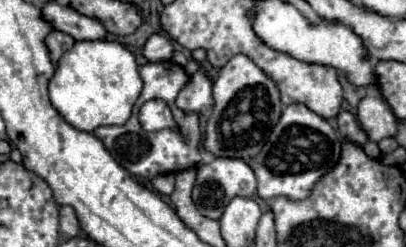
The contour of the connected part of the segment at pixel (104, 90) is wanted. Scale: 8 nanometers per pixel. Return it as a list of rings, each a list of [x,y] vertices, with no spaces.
[[[94,40],[94,42],[76,42],[72,50],[68,50],[60,62],[58,68],[48,84],[50,100],[54,108],[62,114],[62,118],[72,124],[78,130],[94,132],[98,126],[122,126],[126,118],[132,114],[132,106],[138,100],[142,92],[142,78],[138,72],[138,64],[128,48],[124,48],[120,42],[110,40]]]

